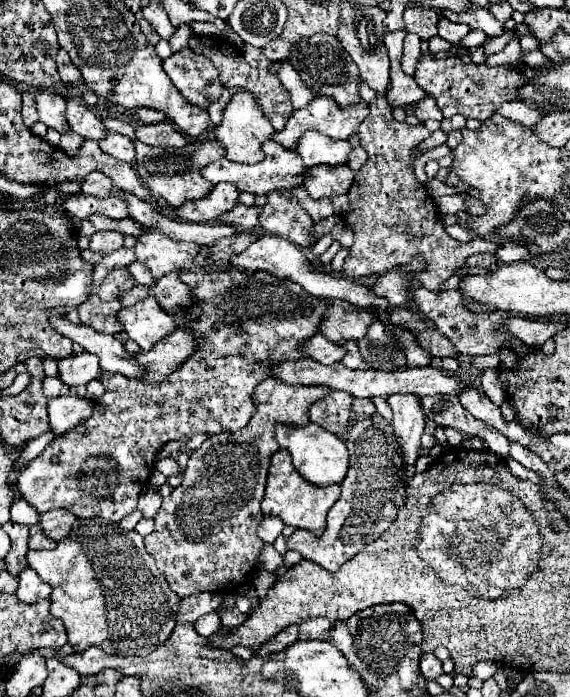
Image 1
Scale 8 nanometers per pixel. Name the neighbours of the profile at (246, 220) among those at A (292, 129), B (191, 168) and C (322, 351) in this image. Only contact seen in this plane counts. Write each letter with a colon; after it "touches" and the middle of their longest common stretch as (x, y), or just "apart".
A: apart
B: apart
C: apart

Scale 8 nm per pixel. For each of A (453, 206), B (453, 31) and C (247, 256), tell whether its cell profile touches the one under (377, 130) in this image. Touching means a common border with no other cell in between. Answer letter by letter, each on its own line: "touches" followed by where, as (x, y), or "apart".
A: touches (435, 209)
B: apart
C: touches (350, 278)

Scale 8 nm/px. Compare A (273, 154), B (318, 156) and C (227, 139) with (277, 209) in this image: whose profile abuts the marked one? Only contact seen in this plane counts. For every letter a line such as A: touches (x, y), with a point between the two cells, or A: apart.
A: touches (278, 189)
B: apart
C: apart

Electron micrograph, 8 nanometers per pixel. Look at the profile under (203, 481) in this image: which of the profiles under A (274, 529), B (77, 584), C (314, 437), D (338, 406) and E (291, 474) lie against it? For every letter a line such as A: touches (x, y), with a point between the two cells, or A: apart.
A: touches (257, 529)
B: touches (160, 570)
C: touches (285, 424)
D: touches (314, 402)
E: touches (265, 482)

